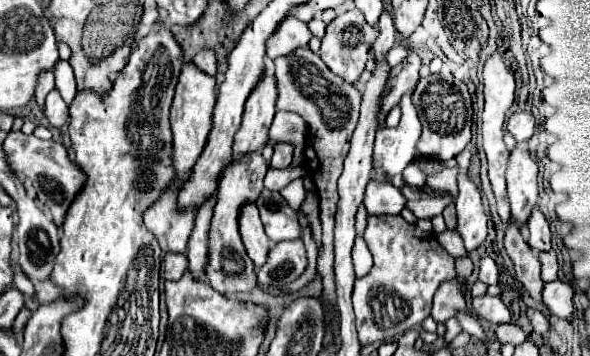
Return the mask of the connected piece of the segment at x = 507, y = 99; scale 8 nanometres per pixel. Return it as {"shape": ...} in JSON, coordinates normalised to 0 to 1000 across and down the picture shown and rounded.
{"shape":[[[836,152],[819,191],[819,264],[822,264],[822,303],[819,303],[819,421],[825,433],[825,455],[829,455],[829,506],[839,539],[839,562],[842,562],[842,596],[849,607],[849,618],[859,629],[866,618],[863,601],[863,562],[859,562],[859,539],[856,539],[856,472],[859,472],[859,444],[863,444],[863,421],[856,416],[853,399],[853,348],[856,348],[856,326],[863,315],[863,303],[869,298],[869,275],[873,275],[873,219],[866,213],[866,202],[859,197],[849,152]]]}

